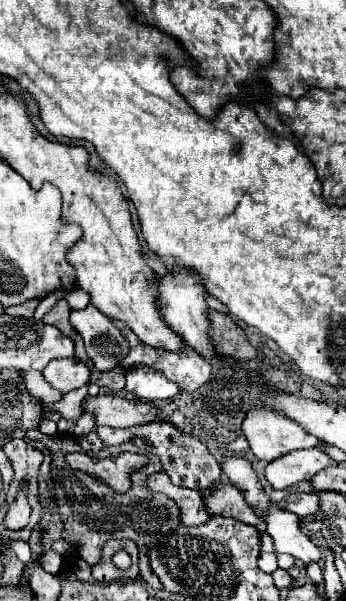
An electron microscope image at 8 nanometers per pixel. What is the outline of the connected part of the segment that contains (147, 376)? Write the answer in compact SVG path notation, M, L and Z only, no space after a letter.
M135 366L127 372L127 392L133 392L137 400L169 400L181 392L181 388L147 366Z

